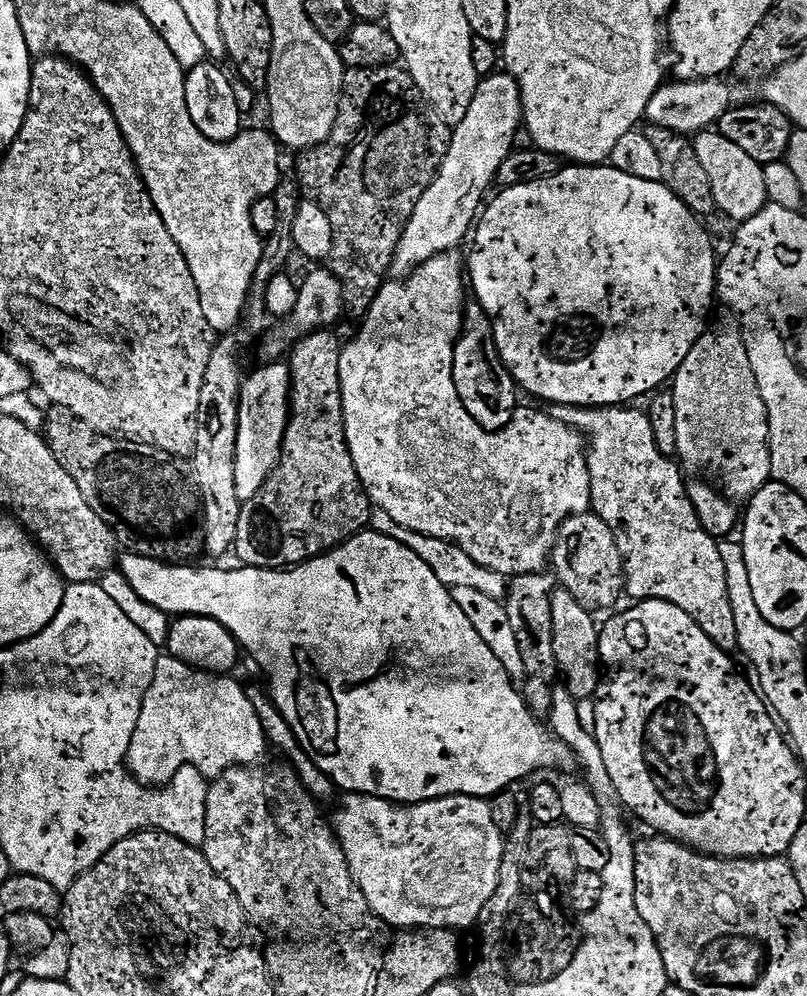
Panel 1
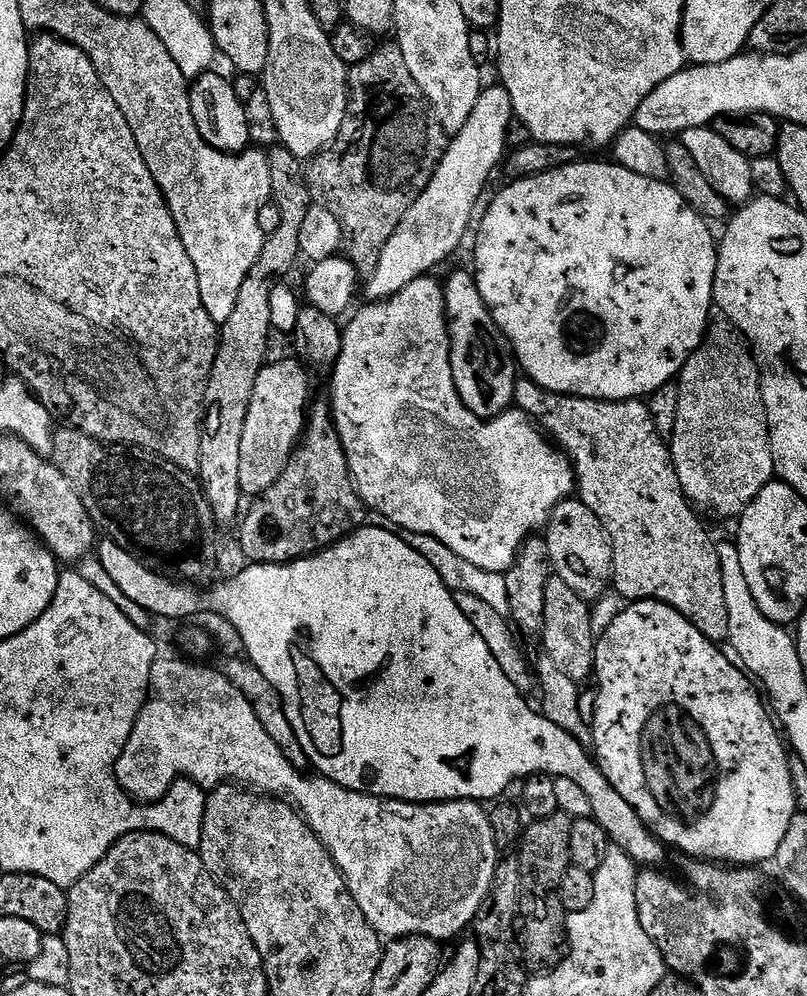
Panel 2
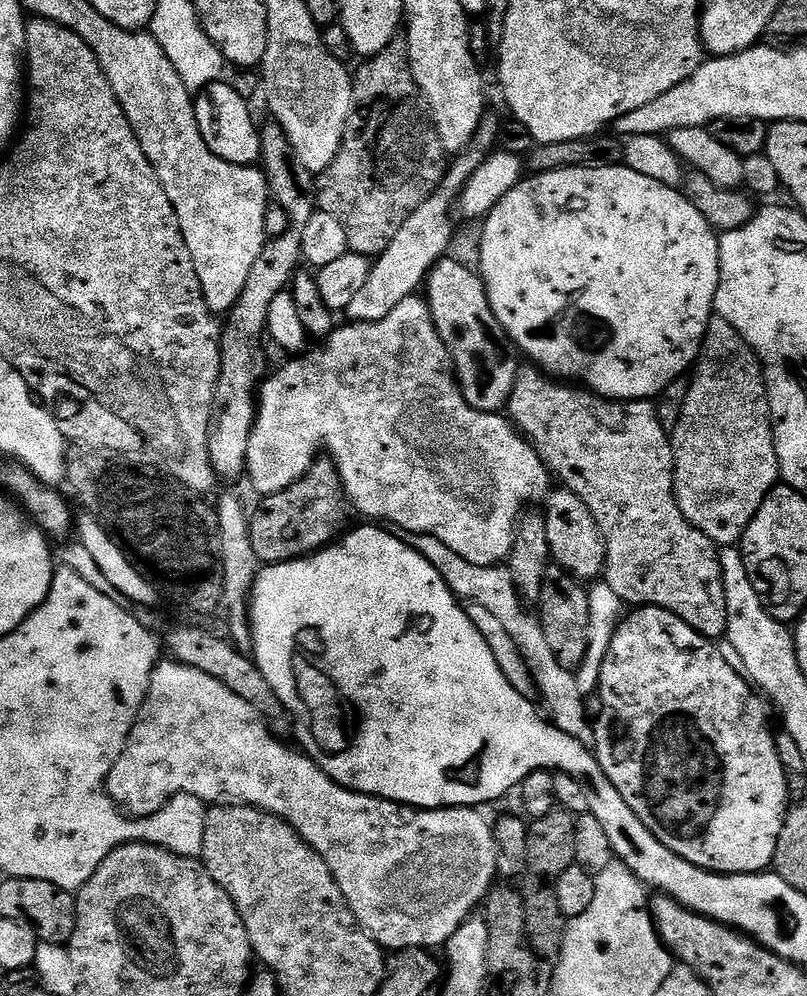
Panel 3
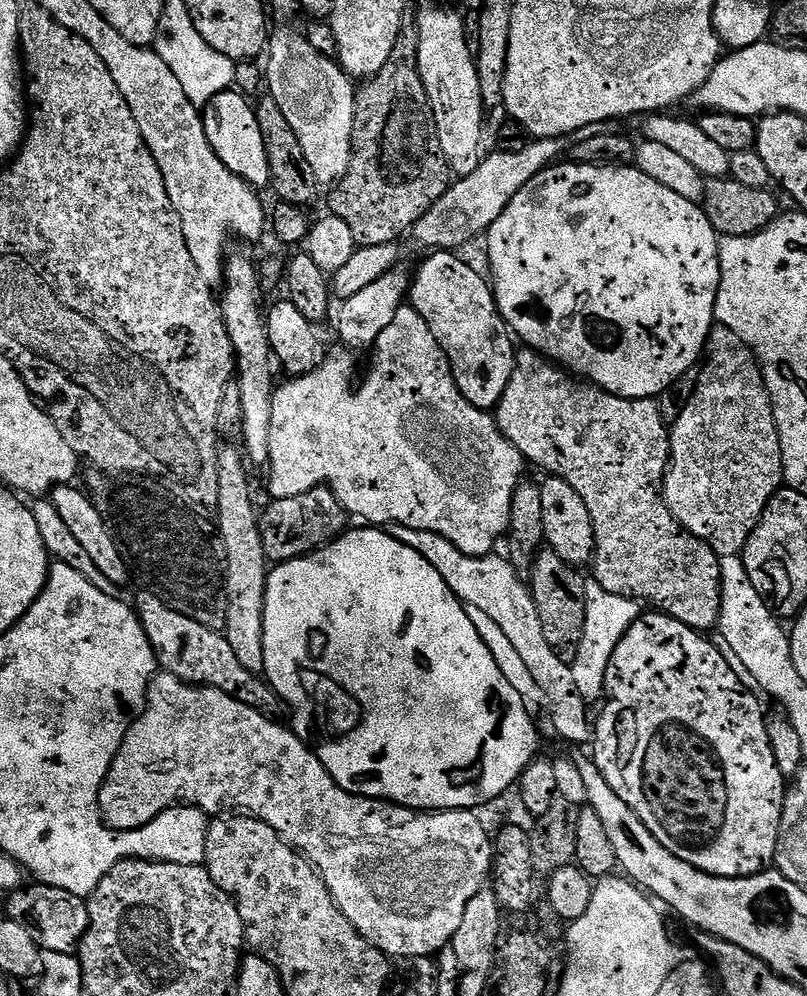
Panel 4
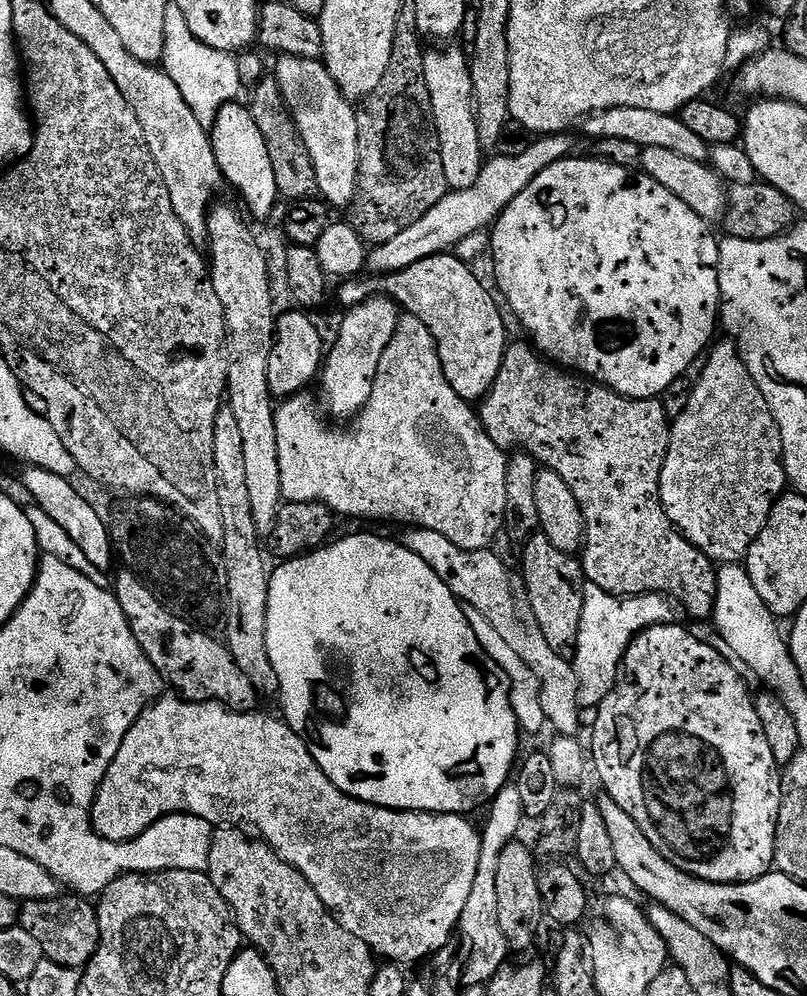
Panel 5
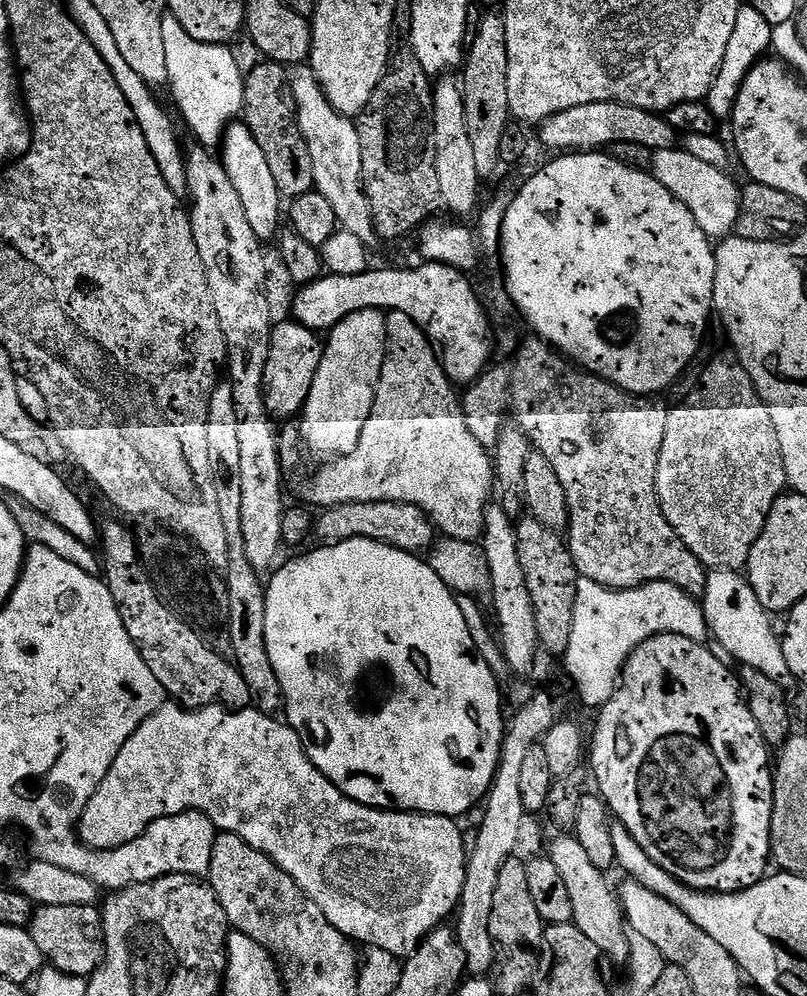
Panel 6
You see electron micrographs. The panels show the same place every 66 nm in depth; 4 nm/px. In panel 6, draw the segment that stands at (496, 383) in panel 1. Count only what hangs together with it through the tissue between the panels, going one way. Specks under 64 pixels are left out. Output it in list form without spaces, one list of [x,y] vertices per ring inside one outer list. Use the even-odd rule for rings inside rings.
[[[420,262],[417,268],[376,268],[369,267],[362,274],[346,274],[334,276],[325,274],[312,284],[303,285],[292,304],[292,312],[295,323],[306,326],[314,333],[327,333],[342,318],[350,318],[350,314],[358,314],[358,310],[378,310],[379,312],[401,312],[406,314],[419,328],[421,328],[429,340],[437,349],[442,350],[442,363],[444,373],[452,381],[453,385],[471,386],[484,375],[489,367],[488,359],[492,356],[492,332],[488,329],[490,316],[486,311],[486,304],[476,297],[472,284],[467,280],[465,273],[459,268],[452,268],[449,264],[433,264]]]

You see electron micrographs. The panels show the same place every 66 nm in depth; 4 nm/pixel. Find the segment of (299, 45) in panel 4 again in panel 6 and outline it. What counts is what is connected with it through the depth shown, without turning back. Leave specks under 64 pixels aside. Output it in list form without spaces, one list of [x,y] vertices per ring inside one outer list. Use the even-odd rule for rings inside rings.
[[[293,67],[290,83],[292,97],[296,103],[298,126],[302,130],[302,138],[306,138],[306,146],[310,146],[310,162],[314,162],[315,191],[320,192],[322,198],[329,200],[334,214],[338,214],[338,222],[343,231],[362,238],[364,244],[375,245],[378,237],[368,193],[364,191],[359,127],[330,104],[311,67]]]

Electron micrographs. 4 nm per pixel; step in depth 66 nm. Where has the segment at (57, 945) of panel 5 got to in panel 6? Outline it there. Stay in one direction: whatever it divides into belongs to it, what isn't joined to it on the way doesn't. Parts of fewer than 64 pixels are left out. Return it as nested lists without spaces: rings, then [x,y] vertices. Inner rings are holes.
[[[37,907],[32,913],[30,931],[45,961],[66,974],[85,978],[93,976],[104,960],[104,918],[99,907]]]

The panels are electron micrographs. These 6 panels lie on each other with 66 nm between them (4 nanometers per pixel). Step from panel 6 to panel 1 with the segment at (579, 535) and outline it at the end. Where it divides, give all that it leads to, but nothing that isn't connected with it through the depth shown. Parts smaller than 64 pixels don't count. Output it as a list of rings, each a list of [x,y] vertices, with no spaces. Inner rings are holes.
[[[554,404],[551,405],[550,415],[558,422],[568,424],[574,429],[585,430],[588,428],[587,435],[590,437],[590,443],[587,445],[588,454],[588,473],[590,474],[590,486],[592,487],[592,507],[591,511],[602,518],[602,522],[606,522],[614,530],[614,538],[618,542],[618,550],[624,559],[624,590],[625,593],[633,601],[642,600],[665,600],[671,604],[676,604],[682,610],[686,610],[686,614],[690,614],[690,618],[694,618],[694,622],[698,622],[698,626],[702,626],[702,630],[723,652],[732,654],[739,649],[738,642],[738,625],[734,623],[734,610],[730,607],[730,586],[726,586],[726,562],[722,562],[722,548],[718,546],[717,537],[707,532],[702,526],[702,522],[698,518],[698,514],[694,510],[692,500],[688,496],[688,484],[684,480],[685,473],[682,471],[681,465],[677,463],[671,456],[664,456],[662,450],[658,450],[658,442],[654,442],[654,426],[650,426],[650,418],[647,411],[640,412],[636,406],[609,406],[607,408],[577,408],[575,404]]]

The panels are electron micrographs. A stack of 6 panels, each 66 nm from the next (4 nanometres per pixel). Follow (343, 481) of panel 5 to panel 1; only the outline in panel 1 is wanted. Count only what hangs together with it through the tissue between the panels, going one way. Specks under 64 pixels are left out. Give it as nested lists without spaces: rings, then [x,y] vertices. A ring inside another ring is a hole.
[[[453,250],[443,252],[430,258],[425,264],[412,269],[403,279],[396,278],[385,283],[374,302],[368,307],[363,317],[364,325],[360,333],[352,341],[345,343],[340,350],[340,389],[342,390],[342,406],[344,407],[344,429],[350,454],[354,458],[354,466],[358,470],[358,478],[364,483],[373,505],[386,510],[398,526],[406,526],[406,530],[414,530],[418,534],[426,534],[430,538],[445,540],[456,544],[478,566],[486,570],[494,570],[506,578],[534,574],[545,571],[549,567],[552,551],[556,545],[556,535],[560,533],[562,522],[566,518],[589,511],[592,507],[592,487],[588,473],[588,454],[586,440],[577,429],[568,424],[558,422],[547,411],[539,412],[536,408],[517,407],[512,422],[497,432],[487,432],[474,418],[470,418],[470,410],[462,406],[462,398],[458,398],[458,386],[454,386],[454,350],[460,340],[460,332],[464,329],[464,310],[466,299],[466,264],[460,261],[460,252]],[[268,362],[257,372],[249,371],[240,386],[240,412],[238,414],[238,442],[234,454],[234,482],[237,483],[241,502],[254,498],[262,490],[268,476],[278,466],[284,450],[284,431],[288,425],[292,374],[284,362]]]

